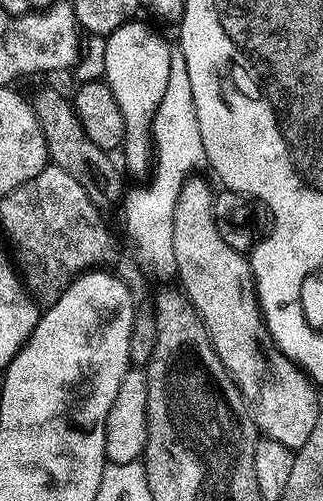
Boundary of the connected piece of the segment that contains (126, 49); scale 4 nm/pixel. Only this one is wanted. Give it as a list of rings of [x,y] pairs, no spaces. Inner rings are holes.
[[[139,23],[122,24],[106,37],[103,76],[105,83],[113,90],[113,98],[117,98],[117,106],[121,106],[121,118],[125,118],[122,167],[128,177],[136,176],[139,179],[136,181],[143,182],[148,179],[153,168],[152,128],[155,112],[161,106],[161,98],[165,98],[165,86],[169,86],[173,48],[167,45],[161,33],[154,32],[147,24]]]

